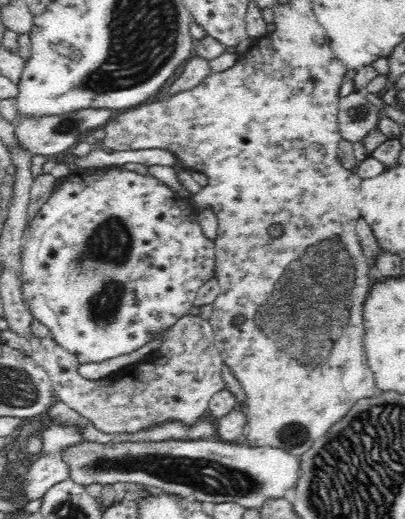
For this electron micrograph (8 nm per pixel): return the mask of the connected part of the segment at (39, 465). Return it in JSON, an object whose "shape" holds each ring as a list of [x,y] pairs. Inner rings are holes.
{"shape":[[[48,421],[40,427],[41,452],[30,465],[23,489],[28,501],[39,499],[59,481],[69,478],[70,467],[65,462],[65,451],[84,442],[76,427]]]}

